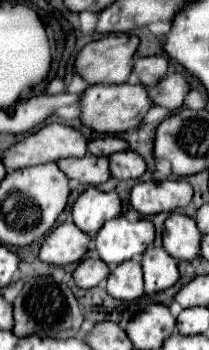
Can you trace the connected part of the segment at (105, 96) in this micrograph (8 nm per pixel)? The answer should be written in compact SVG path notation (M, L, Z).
M96 84L80 94L80 122L94 132L118 134L138 126L150 106L148 92L142 84Z

